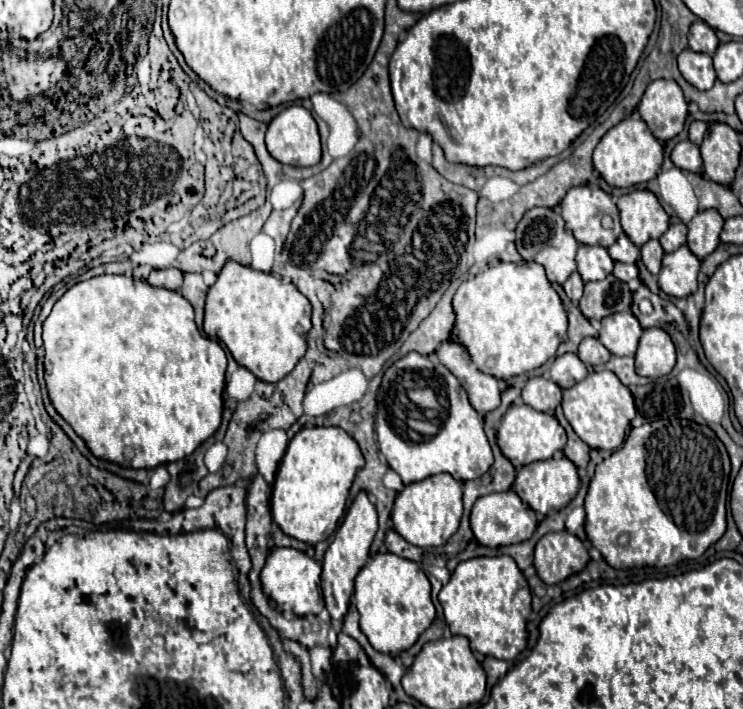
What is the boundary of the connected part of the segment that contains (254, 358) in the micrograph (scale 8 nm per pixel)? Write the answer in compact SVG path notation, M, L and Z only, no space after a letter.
M228 262L218 274L216 284L208 290L204 332L208 338L224 342L232 358L240 366L248 368L258 380L272 384L282 380L286 374L290 374L292 368L298 364L298 360L306 354L306 338L312 328L310 310L312 308L308 298L294 284L284 284L276 274L264 274L264 272L256 272L254 268Z

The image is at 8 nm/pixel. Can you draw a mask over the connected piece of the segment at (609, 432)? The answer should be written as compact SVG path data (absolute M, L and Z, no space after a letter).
M610 370L592 372L582 382L564 390L562 408L564 408L566 420L570 422L570 426L578 434L578 438L596 450L620 448L624 442L624 436L626 436L626 428L630 426L630 422L636 414L632 392Z

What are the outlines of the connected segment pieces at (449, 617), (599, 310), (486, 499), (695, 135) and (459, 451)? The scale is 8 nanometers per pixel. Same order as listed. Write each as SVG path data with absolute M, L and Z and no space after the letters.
M482 556L460 562L450 582L442 586L438 600L452 634L466 636L472 650L498 660L512 660L526 648L526 618L532 610L532 594L526 578L510 556Z
M610 274L600 282L586 282L580 310L588 320L602 320L604 316L610 316L614 312L630 310L630 304L630 288Z
M508 490L508 492L488 494L478 498L472 508L470 526L476 540L482 546L488 546L488 548L510 546L510 544L520 544L532 536L532 532L536 530L536 514L520 500L520 496L514 490Z
M694 120L694 122L690 124L690 130L688 130L688 132L690 132L690 136L688 136L688 138L690 138L690 142L698 146L698 144L702 142L702 138L704 138L704 132L706 132L706 128L708 128L708 124Z
M416 352L414 356L416 358L412 360L410 356L406 356L398 360L396 364L392 364L384 372L384 378L382 378L384 382L382 382L382 394L378 394L378 416L376 416L376 436L378 436L382 456L386 458L390 468L402 478L404 484L418 482L440 472L448 472L456 480L462 480L462 482L480 478L482 474L488 472L494 457L488 438L484 434L484 428L482 428L482 416L470 406L468 396L464 388L460 386L460 382L456 380L456 376L440 368L438 402L446 408L448 416L442 420L442 426L436 434L424 434L420 430L420 420L414 420L414 418L408 420L408 410L404 410L406 406L400 404L400 398L392 390L396 384L400 384L400 374L396 366L402 364L400 368L414 370L416 366L416 370L430 370L430 372L434 370L434 364L426 356L420 356Z

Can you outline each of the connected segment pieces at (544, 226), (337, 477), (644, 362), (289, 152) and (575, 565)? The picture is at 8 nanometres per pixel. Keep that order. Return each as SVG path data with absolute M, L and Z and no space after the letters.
M532 208L528 210L516 226L516 250L526 262L538 262L544 266L550 282L564 284L566 278L577 270L575 260L578 242L570 230L566 230L564 220L552 208Z
M302 428L290 440L272 484L272 520L284 534L306 544L314 546L326 540L344 514L348 490L362 466L364 458L356 448L356 440L342 428Z
M646 328L638 352L636 352L636 372L648 378L666 376L676 364L676 350L670 336L660 328Z
M288 106L286 110L282 110L270 124L266 130L266 148L268 152L282 164L290 164L290 166L314 166L320 162L320 134L318 134L318 124L312 118L310 110L306 110L304 106Z
M566 530L548 532L536 544L534 566L544 584L558 584L584 570L588 558L588 550L574 534Z

